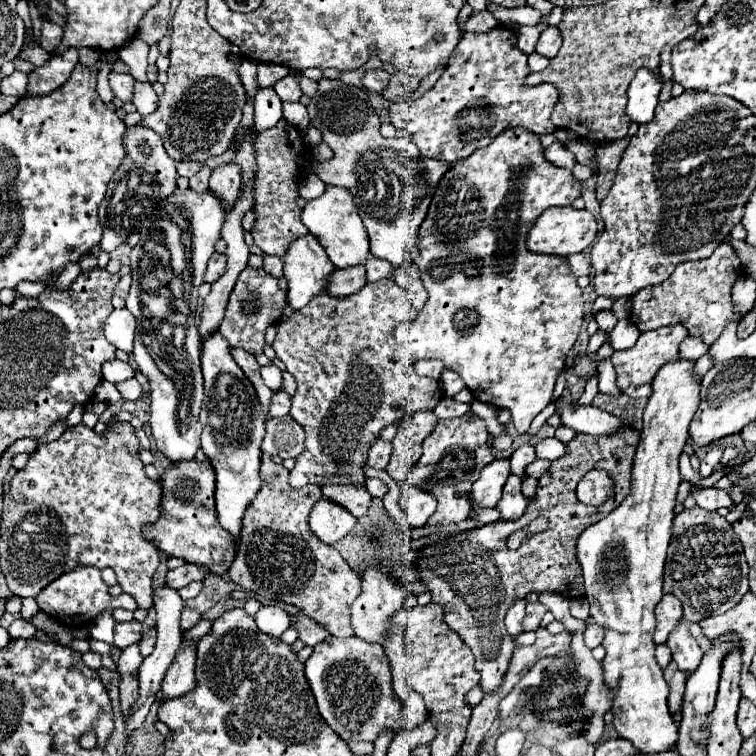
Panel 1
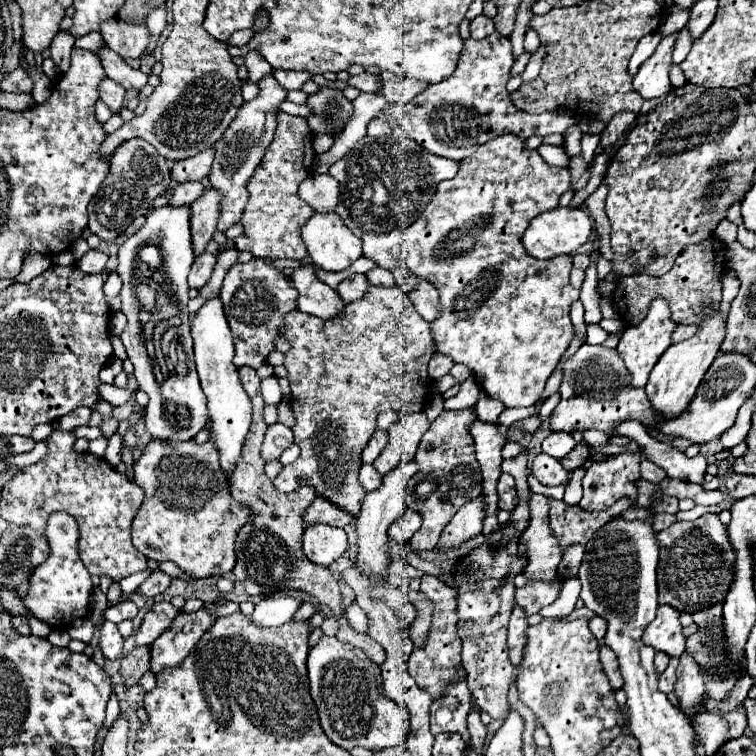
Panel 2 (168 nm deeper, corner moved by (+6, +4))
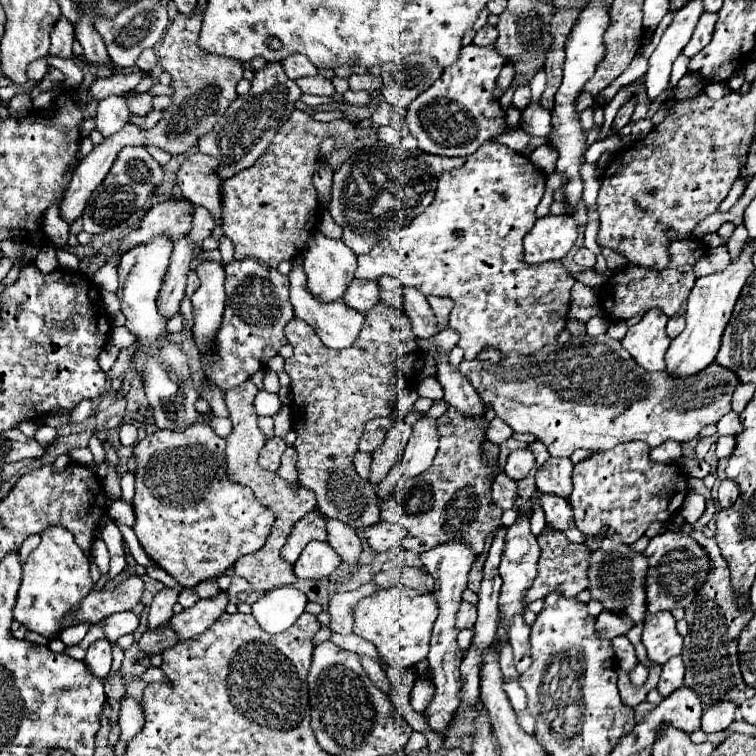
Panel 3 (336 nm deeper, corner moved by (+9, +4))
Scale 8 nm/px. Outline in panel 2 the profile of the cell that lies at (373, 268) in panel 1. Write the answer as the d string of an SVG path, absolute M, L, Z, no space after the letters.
M373 267L373 269L367 273L367 279L369 279L369 283L373 283L373 285L383 285L383 287L395 285L393 275L389 275L389 271L385 271L383 267Z

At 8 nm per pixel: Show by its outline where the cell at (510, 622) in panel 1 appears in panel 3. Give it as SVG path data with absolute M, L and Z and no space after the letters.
M520 615L510 629L510 645L514 651L514 665L516 665L518 673L524 673L532 665L532 659L530 659L530 627L524 623L524 619Z

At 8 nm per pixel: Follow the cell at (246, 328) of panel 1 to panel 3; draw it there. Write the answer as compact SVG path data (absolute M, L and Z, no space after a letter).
M258 259L232 261L226 267L226 309L222 323L212 339L212 359L202 359L204 375L228 391L244 381L248 381L256 371L266 367L268 359L278 355L280 347L286 345L284 327L294 319L294 309L290 305L288 277L278 269L272 269Z

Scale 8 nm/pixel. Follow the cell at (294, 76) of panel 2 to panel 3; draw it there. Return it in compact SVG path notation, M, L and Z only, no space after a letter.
M296 53L296 55L290 55L282 61L284 65L284 71L290 79L298 79L298 77L314 77L318 73L316 65L302 53Z

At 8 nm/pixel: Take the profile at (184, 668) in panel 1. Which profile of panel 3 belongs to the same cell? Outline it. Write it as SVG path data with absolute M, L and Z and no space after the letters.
M220 591L212 599L200 599L194 607L184 609L182 613L172 617L172 629L178 633L180 641L192 639L194 635L204 633L226 609L228 593Z

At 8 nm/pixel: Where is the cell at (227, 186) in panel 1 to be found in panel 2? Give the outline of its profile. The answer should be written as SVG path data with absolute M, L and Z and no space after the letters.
M209 185L203 195L193 203L191 207L191 227L193 227L193 245L197 255L205 251L205 245L215 233L217 219L219 219L219 207L221 207L221 191L217 191L213 185Z

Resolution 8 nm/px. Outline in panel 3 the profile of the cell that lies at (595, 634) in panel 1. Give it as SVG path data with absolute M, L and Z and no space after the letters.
M606 609L596 619L596 631L606 639L626 635L632 627L634 627L634 621L630 621L630 617L620 617L620 615L616 617L616 613Z

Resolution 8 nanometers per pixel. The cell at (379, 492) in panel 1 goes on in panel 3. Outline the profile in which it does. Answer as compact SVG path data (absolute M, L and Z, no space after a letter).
M356 451L356 455L354 455L354 467L356 467L356 471L358 471L358 475L362 479L368 479L368 475L370 475L370 463L372 463L372 455L370 453Z

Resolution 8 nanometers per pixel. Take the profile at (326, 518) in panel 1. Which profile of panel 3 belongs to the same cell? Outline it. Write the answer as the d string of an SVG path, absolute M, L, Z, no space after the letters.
M326 541L308 543L298 561L294 563L294 575L298 579L324 579L340 567L342 559Z

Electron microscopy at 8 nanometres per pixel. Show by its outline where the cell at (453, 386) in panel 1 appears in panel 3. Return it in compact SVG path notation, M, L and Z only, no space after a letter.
M608 335L570 337L566 343L544 345L532 355L510 353L498 363L464 359L460 363L460 371L478 389L484 407L494 409L494 413L516 433L532 433L546 445L552 457L570 457L576 449L612 449L628 441L646 441L650 447L656 447L666 439L688 443L698 437L704 425L716 423L730 411L730 399L738 387L738 377L716 363L688 379L668 375L666 371L644 371L628 351L622 349L620 341L610 339Z

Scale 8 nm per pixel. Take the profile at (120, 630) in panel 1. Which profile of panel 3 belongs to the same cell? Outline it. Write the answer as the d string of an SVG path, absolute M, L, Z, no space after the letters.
M96 641L88 647L86 651L86 657L84 657L84 663L88 667L88 671L98 677L98 679L104 679L108 673L110 673L110 667L112 667L112 647L110 647L110 641Z

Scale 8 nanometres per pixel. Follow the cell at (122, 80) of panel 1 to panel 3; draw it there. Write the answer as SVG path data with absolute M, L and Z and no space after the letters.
M118 95L106 97L98 103L96 129L102 133L102 137L110 137L128 123L128 117L130 117L130 111L128 111L126 99Z

